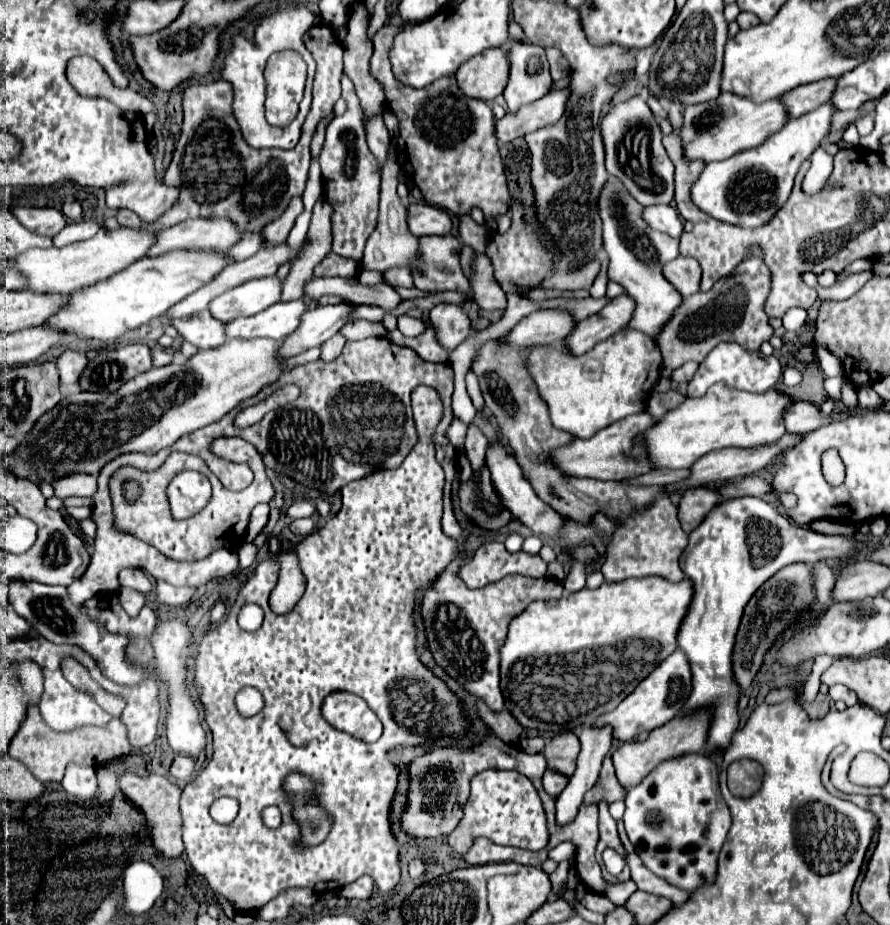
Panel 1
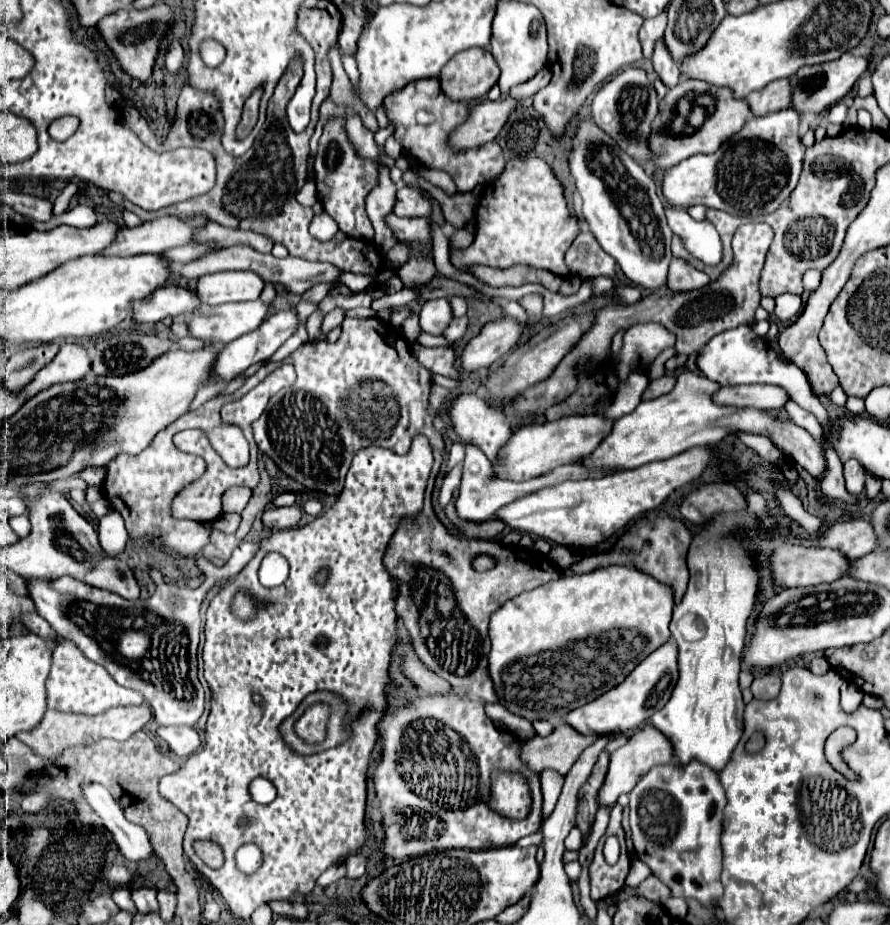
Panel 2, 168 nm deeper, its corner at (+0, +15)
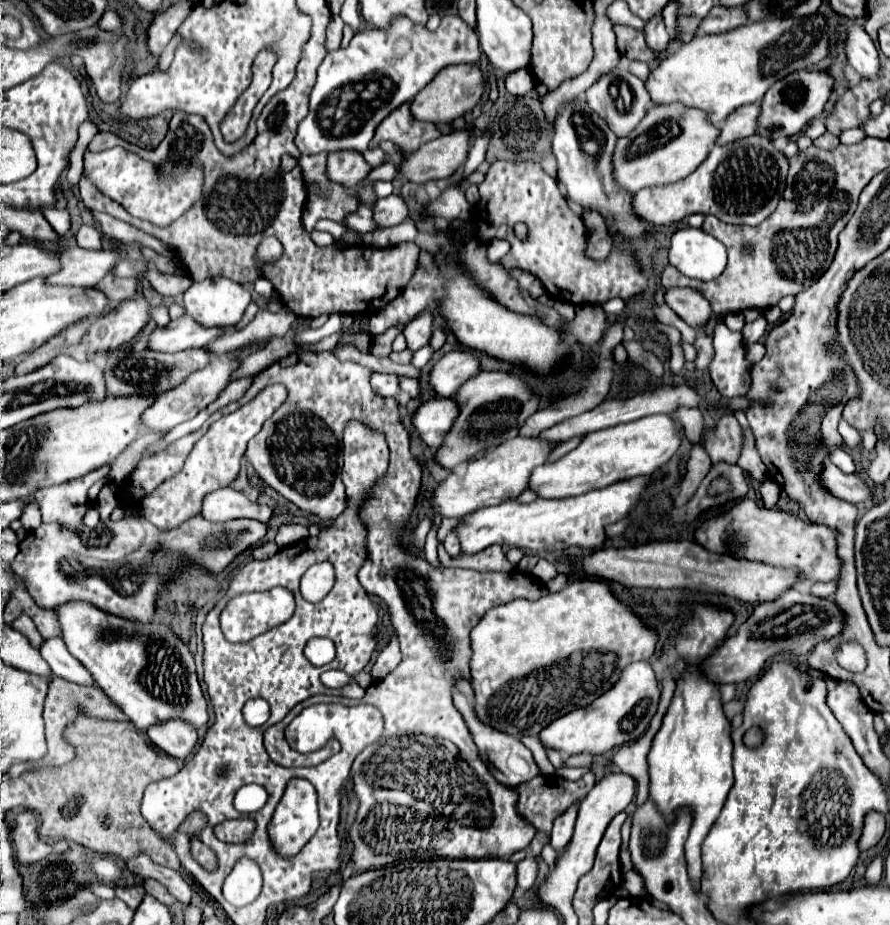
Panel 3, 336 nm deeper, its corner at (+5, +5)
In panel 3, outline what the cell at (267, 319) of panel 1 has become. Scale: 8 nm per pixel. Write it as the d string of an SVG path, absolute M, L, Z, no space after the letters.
M185 313L173 319L167 327L155 329L149 335L149 347L155 351L167 351L167 353L183 351L189 347L199 349L225 333L227 333L225 327L201 327L201 323L197 323L191 315Z

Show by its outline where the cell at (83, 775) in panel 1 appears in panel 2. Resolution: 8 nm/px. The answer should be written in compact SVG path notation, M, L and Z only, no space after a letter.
M86 785L86 801L90 807L102 817L106 829L112 833L120 853L128 861L140 861L154 855L154 847L150 843L150 835L142 825L130 823L122 809L118 807L118 801L102 789L102 785Z

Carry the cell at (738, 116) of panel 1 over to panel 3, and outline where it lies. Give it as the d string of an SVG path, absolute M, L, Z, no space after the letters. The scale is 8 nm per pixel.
M683 103L653 105L645 119L627 137L617 141L613 155L615 179L633 193L643 187L679 181L707 159L711 147L719 139L719 131L721 129L715 127L701 109L685 107Z

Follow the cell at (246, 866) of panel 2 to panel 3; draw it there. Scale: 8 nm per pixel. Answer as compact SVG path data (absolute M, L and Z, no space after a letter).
M241 857L231 875L225 879L223 895L231 905L247 905L257 899L261 891L261 869L253 859Z

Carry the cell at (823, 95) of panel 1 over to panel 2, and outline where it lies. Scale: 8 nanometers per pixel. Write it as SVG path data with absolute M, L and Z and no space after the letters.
M778 79L766 85L760 91L746 95L744 99L750 107L752 117L764 117L774 111L782 111L790 107L790 85L788 79Z

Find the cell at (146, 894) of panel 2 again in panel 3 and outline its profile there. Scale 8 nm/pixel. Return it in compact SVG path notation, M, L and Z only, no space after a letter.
M135 885L135 887L117 887L117 897L123 899L131 909L137 909L141 905L141 899L145 899L145 889Z

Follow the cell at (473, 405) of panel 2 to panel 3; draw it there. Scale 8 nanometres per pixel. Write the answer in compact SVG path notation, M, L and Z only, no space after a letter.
M455 397L449 399L433 399L423 403L415 417L413 417L413 425L417 427L417 431L421 433L421 439L437 449L441 447L441 443L445 443L445 433L449 433L449 427L453 427L453 419L457 417L457 401Z

